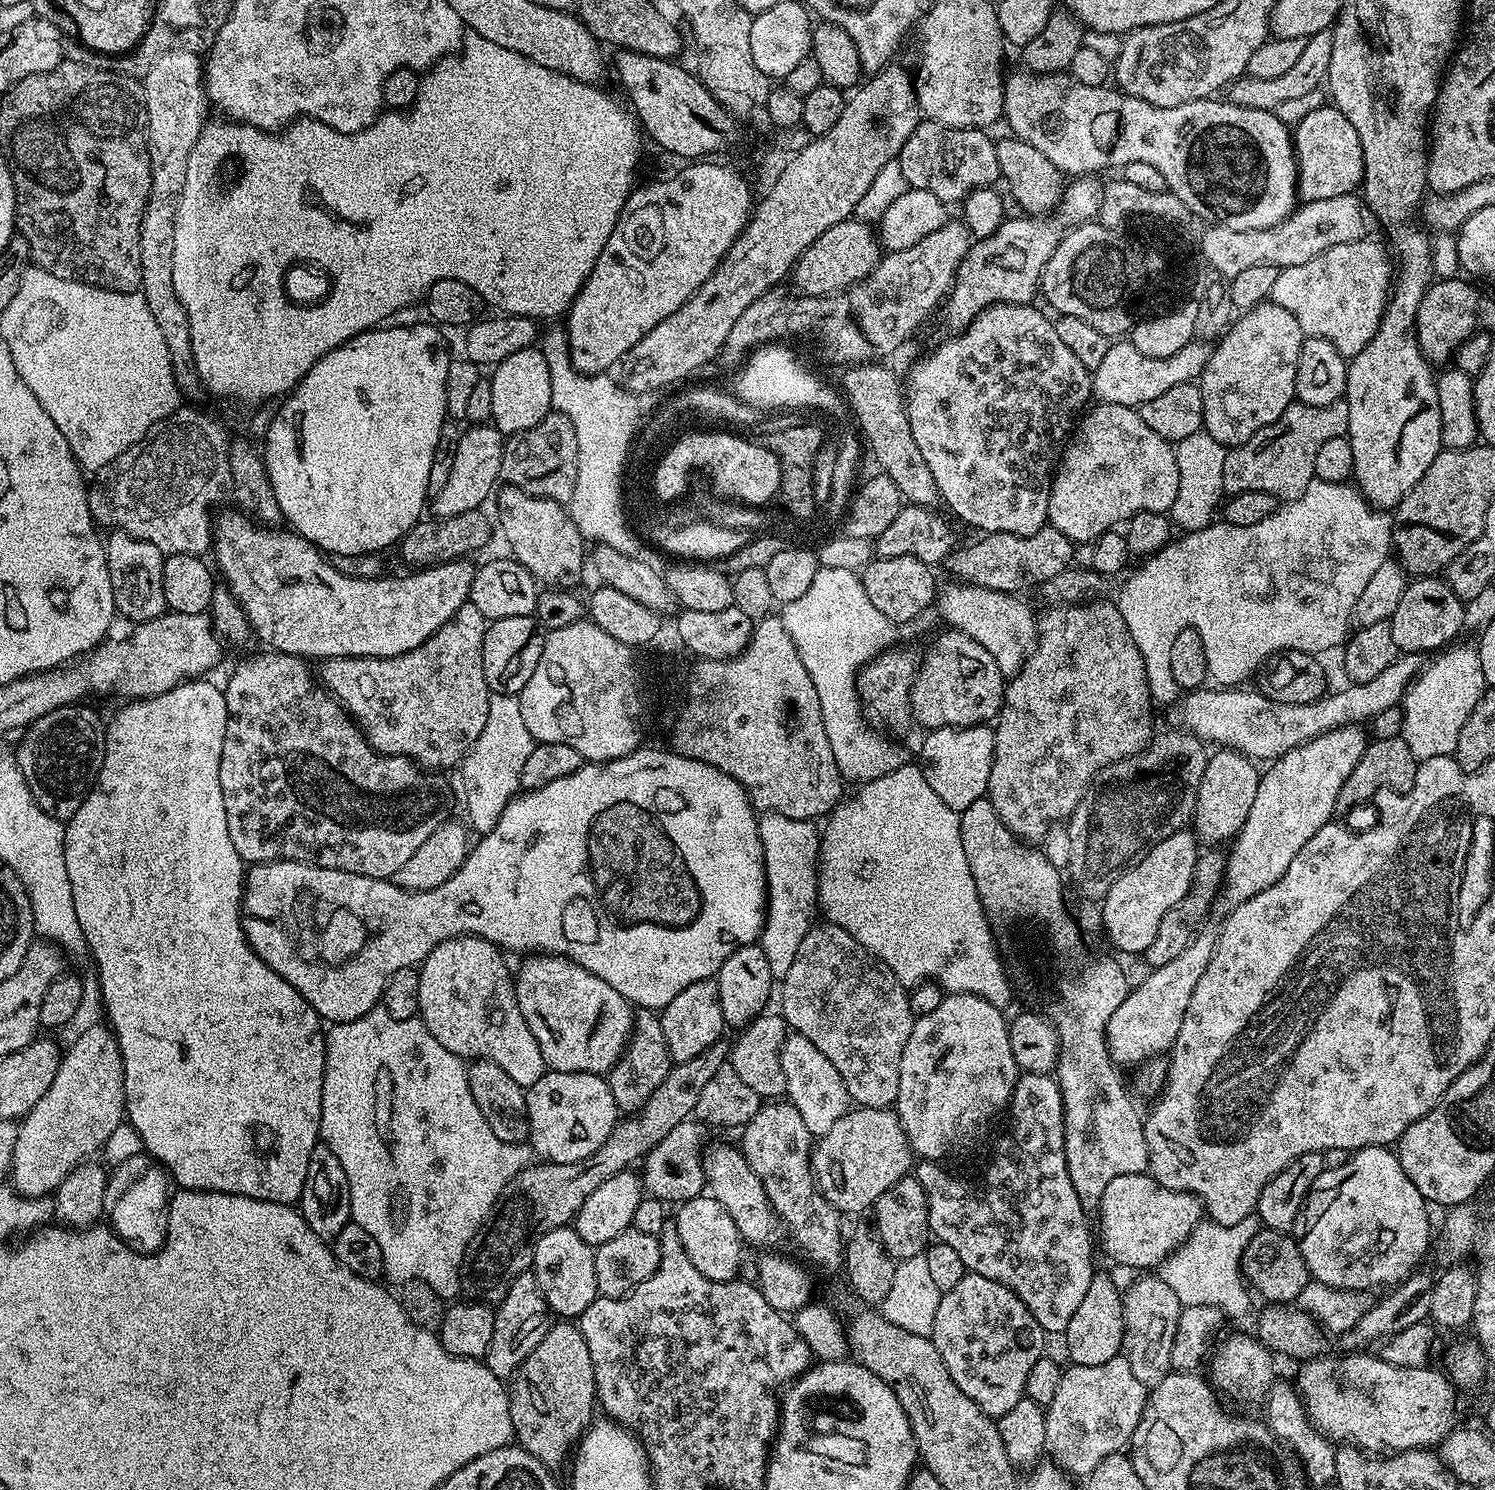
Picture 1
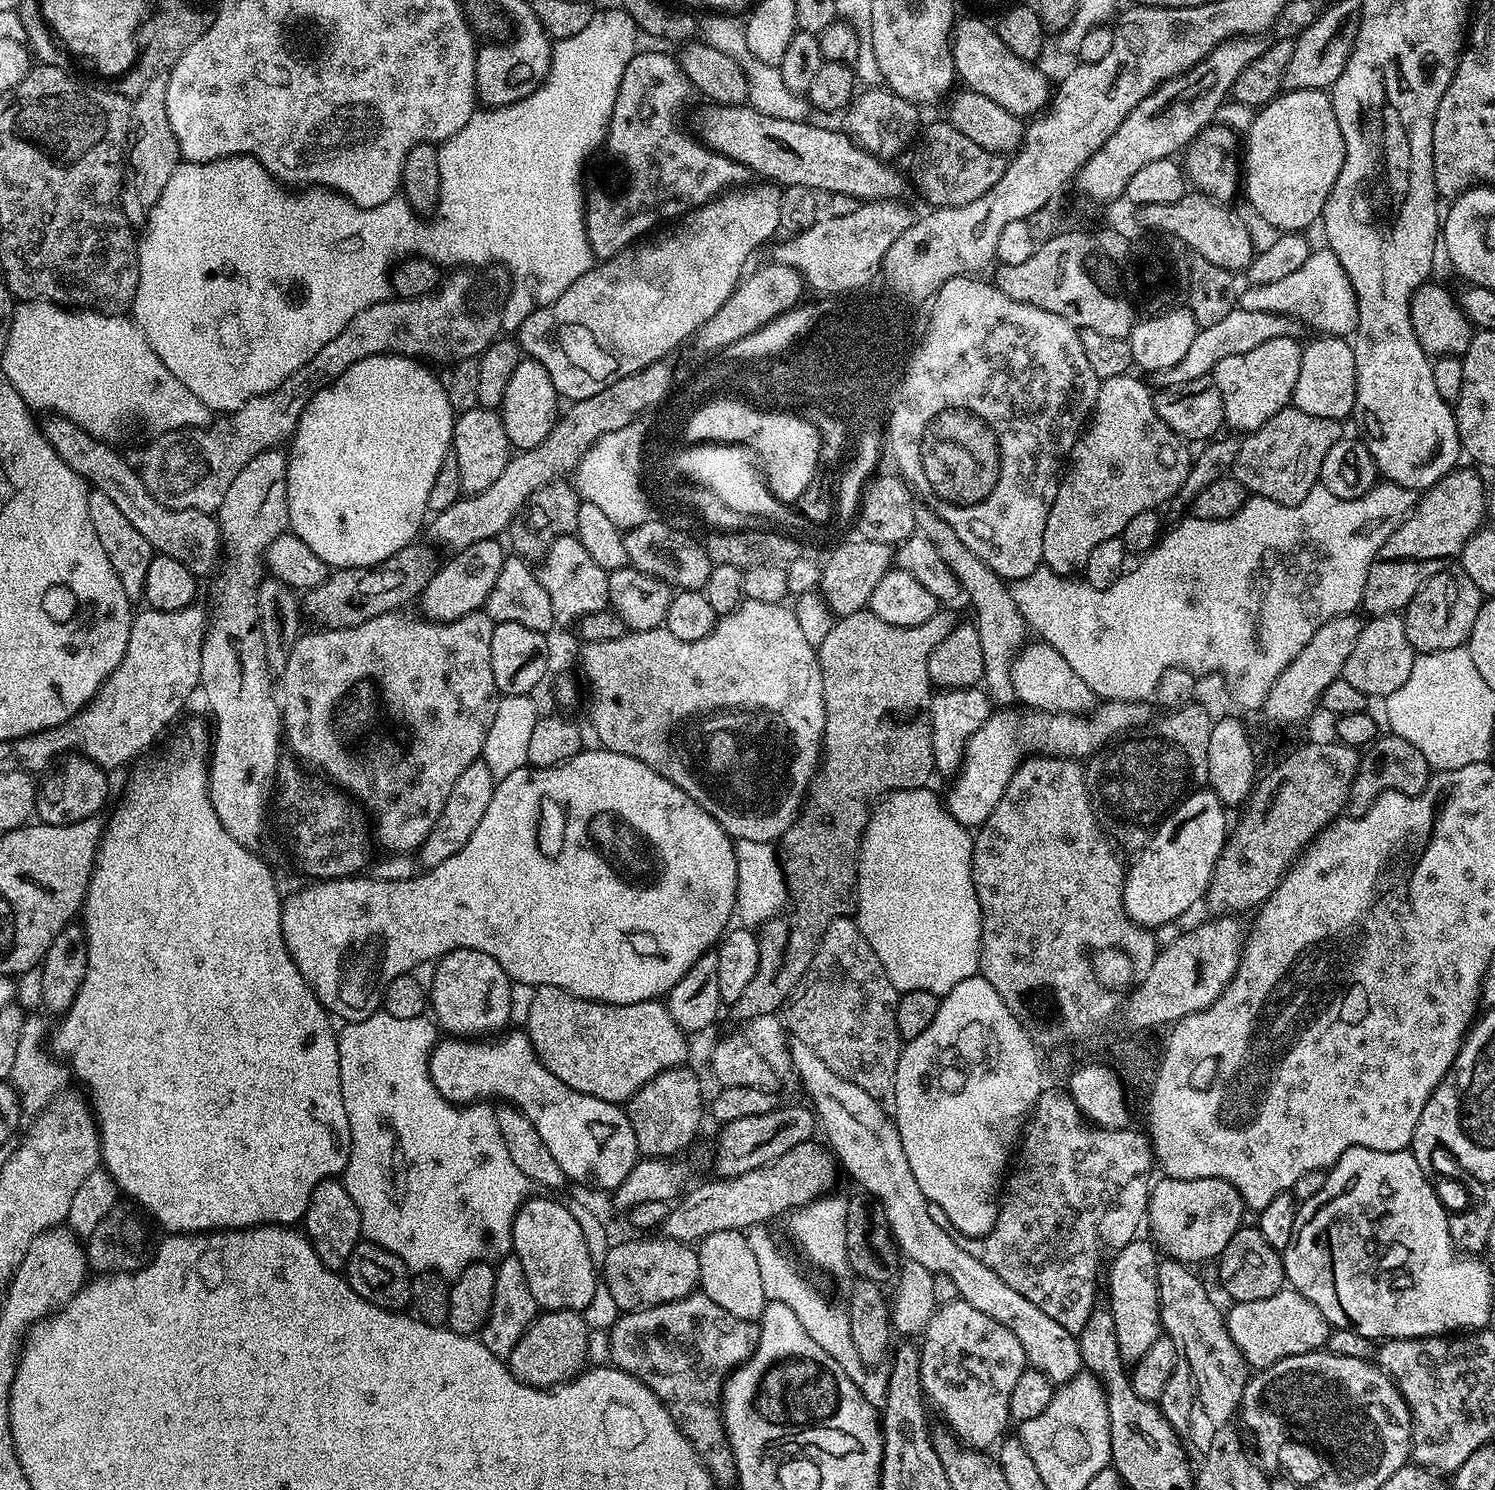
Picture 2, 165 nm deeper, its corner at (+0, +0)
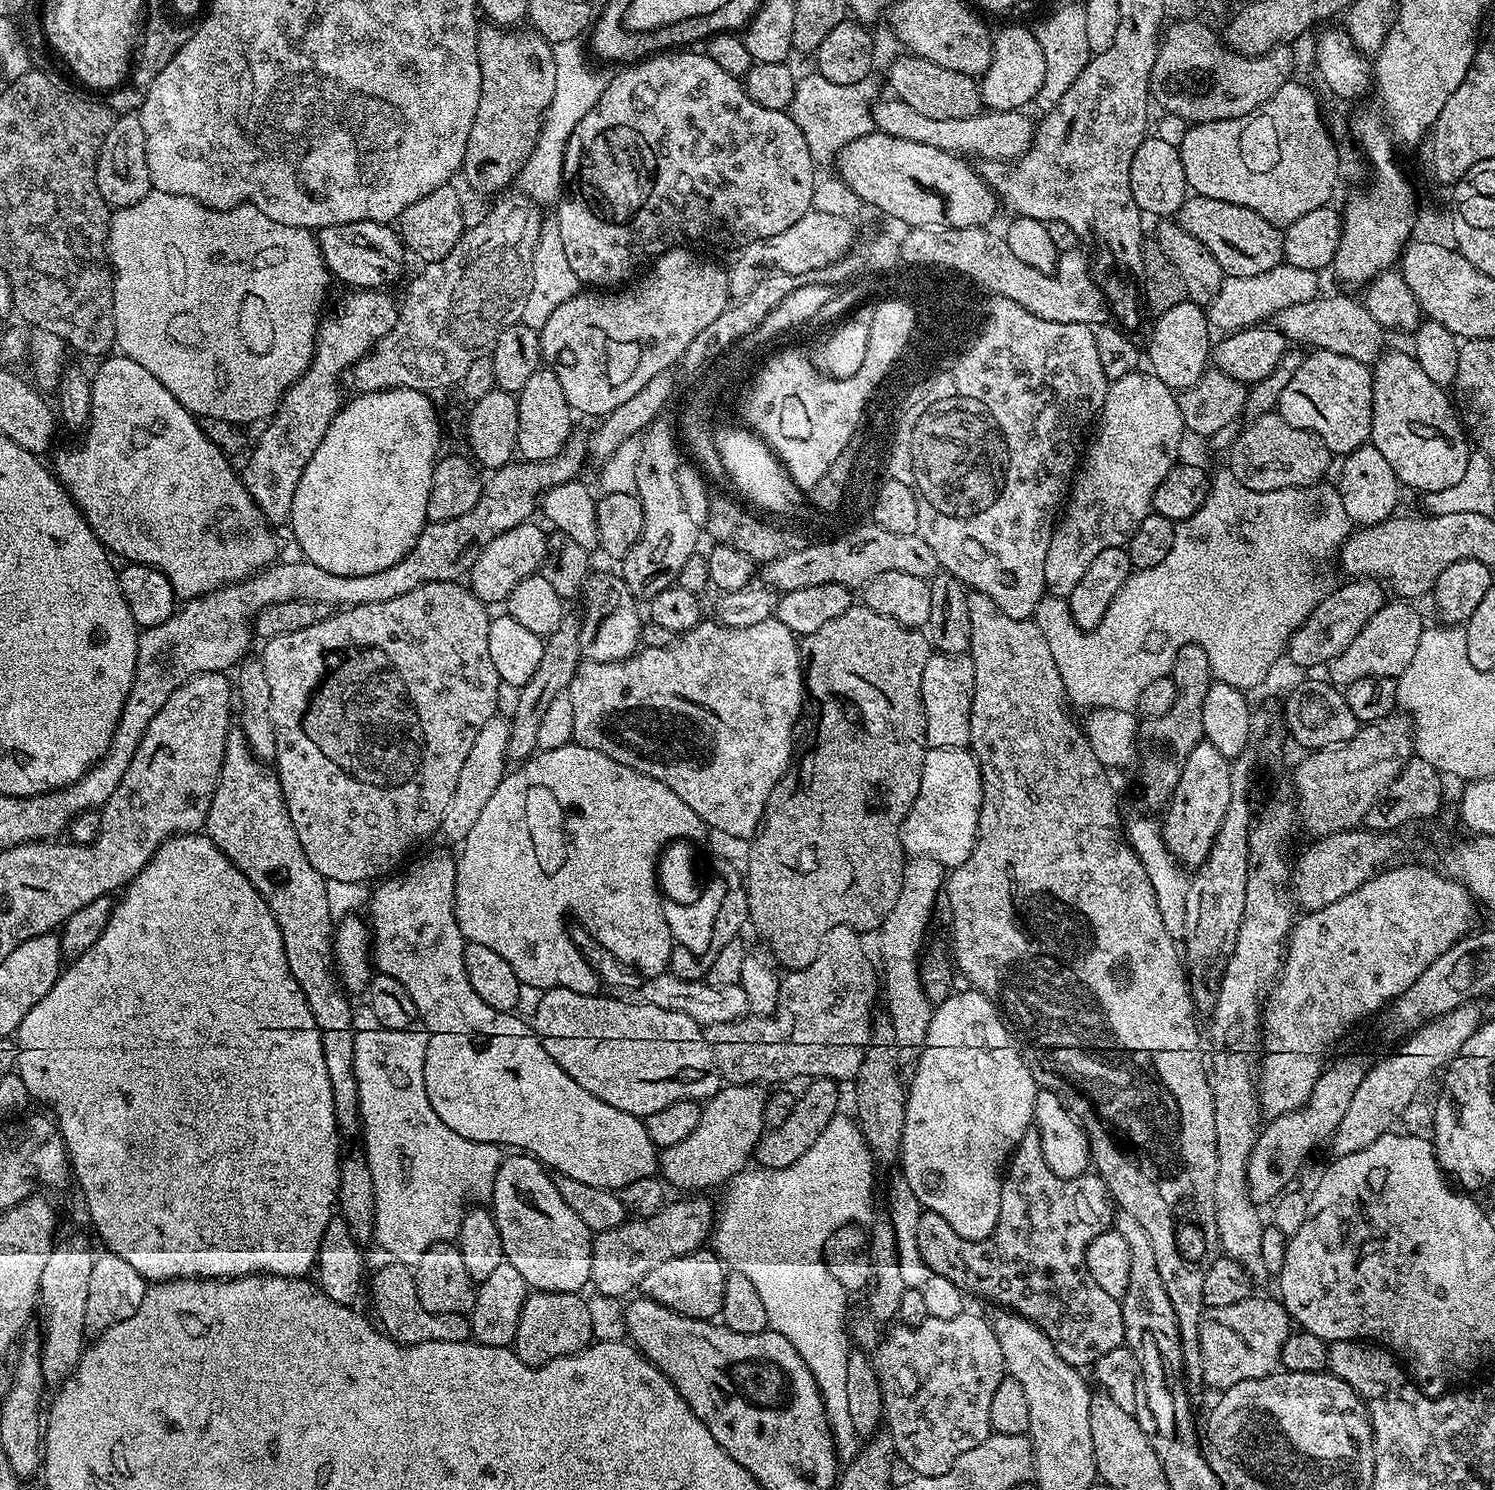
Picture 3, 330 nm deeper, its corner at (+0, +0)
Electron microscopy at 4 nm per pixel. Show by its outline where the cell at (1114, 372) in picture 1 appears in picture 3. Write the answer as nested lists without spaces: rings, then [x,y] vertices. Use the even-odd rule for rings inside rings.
[[[1317,294],[1313,300],[1303,300],[1295,306],[1286,306],[1286,310],[1278,310],[1274,326],[1293,345],[1303,346],[1308,350],[1330,350],[1334,354],[1346,354],[1363,364],[1375,365],[1386,348],[1385,329],[1374,322],[1370,310],[1366,310],[1359,299],[1324,295]]]

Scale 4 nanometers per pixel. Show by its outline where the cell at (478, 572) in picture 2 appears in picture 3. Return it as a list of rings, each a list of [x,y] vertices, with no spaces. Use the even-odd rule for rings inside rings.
[[[525,522],[498,534],[494,542],[490,542],[478,554],[470,573],[470,587],[474,595],[482,603],[495,606],[507,601],[510,590],[522,582],[522,578],[535,576],[541,571],[544,555],[548,552],[548,536],[536,525],[536,522]]]

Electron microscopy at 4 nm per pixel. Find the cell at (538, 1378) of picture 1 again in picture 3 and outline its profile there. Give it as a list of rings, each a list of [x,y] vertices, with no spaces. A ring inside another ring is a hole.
[[[529,1291],[522,1306],[514,1351],[522,1363],[532,1368],[554,1362],[563,1356],[574,1356],[593,1343],[590,1330],[590,1310],[583,1295],[575,1292]]]

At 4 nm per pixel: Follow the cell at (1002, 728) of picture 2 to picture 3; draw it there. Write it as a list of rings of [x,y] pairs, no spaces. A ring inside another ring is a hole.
[[[929,747],[924,755],[922,782],[918,798],[914,798],[912,808],[906,814],[900,826],[900,840],[904,843],[905,853],[912,858],[937,860],[948,870],[962,866],[970,858],[976,845],[976,831],[980,825],[980,807],[982,806],[982,782],[980,781],[980,763],[968,748]]]

